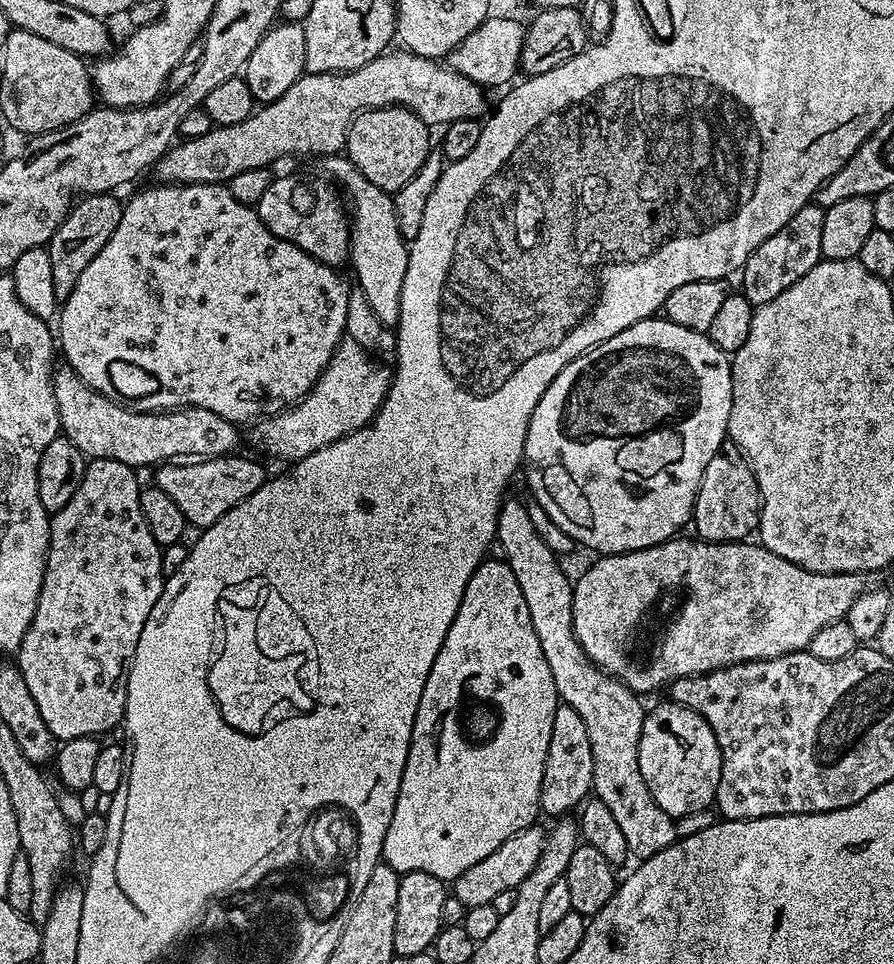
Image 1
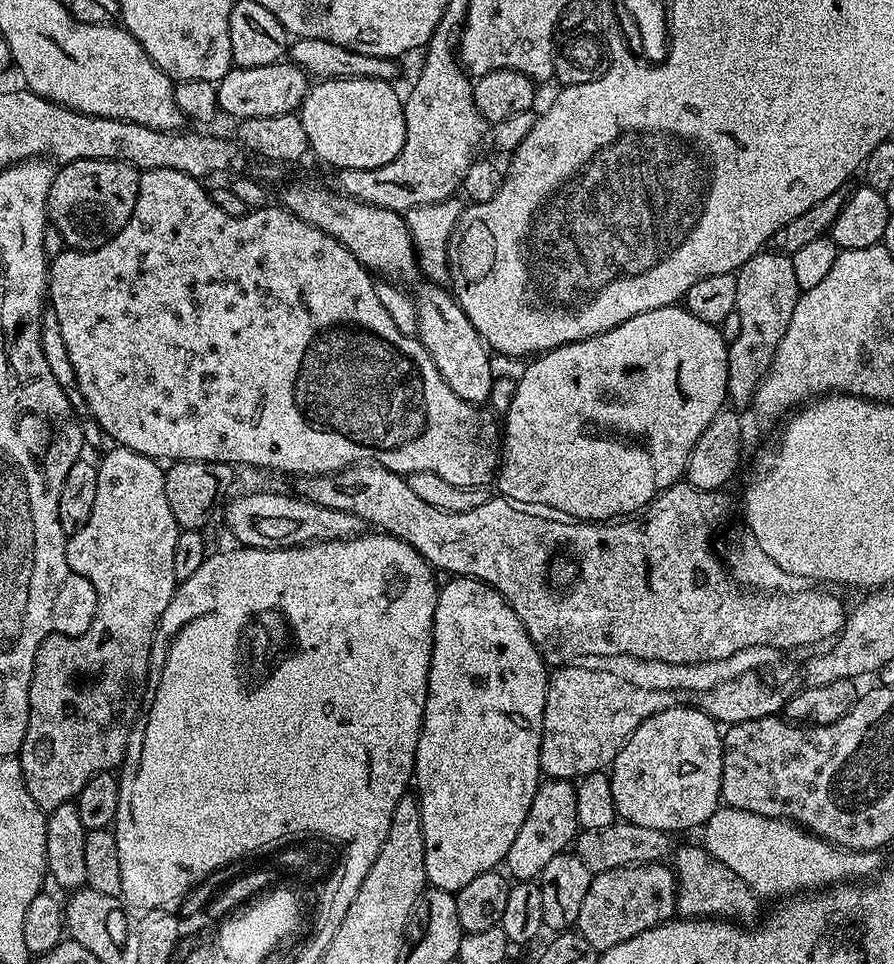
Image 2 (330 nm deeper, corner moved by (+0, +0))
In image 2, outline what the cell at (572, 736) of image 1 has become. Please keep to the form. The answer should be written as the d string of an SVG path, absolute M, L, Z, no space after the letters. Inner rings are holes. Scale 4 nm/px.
M545 779L536 787L534 802L530 802L530 810L526 810L526 822L522 822L522 830L518 830L514 843L510 845L503 867L513 881L535 881L540 872L546 870L550 858L565 851L577 835L575 783L570 780Z

